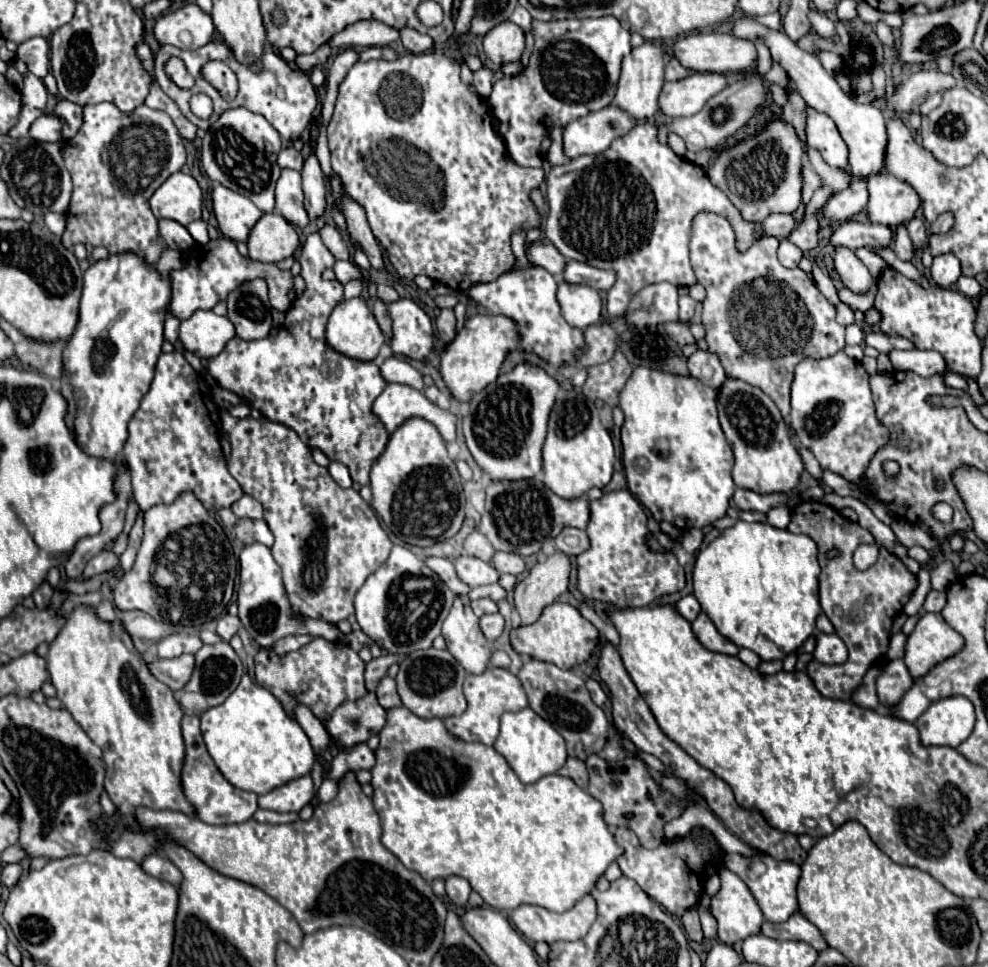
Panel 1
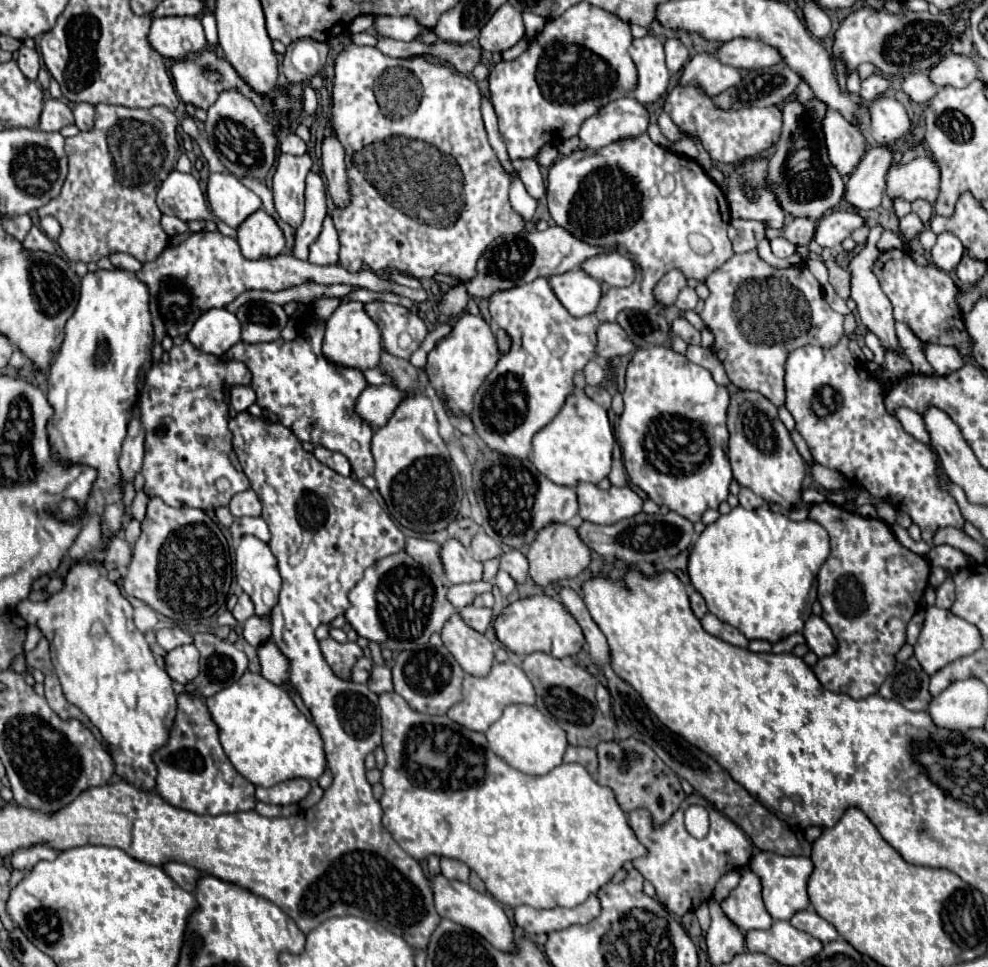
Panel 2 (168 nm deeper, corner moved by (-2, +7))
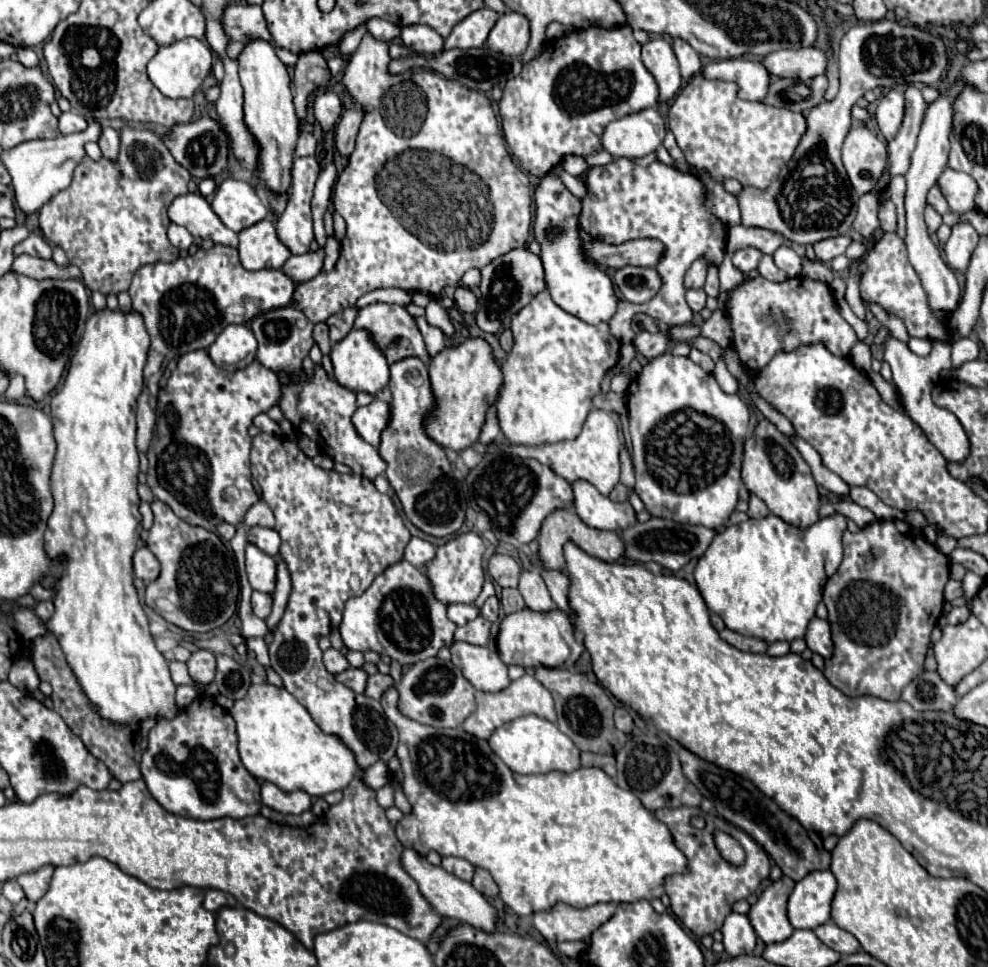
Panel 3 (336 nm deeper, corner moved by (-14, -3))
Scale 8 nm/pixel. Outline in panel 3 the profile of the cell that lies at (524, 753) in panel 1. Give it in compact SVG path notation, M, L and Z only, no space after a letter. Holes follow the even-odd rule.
M537 715L519 717L511 723L505 723L497 727L491 737L487 739L489 747L501 761L513 771L523 775L537 775L537 773L549 773L549 771L563 771L571 773L581 767L579 763L579 749L567 735L563 735L555 723L541 719Z

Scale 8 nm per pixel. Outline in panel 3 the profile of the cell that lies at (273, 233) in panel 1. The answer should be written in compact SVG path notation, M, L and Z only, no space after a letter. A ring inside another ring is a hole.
M263 219L247 229L243 229L239 233L239 259L241 259L241 265L247 269L247 271L259 271L259 269L281 269L283 263L291 257L291 253L287 251L287 247L283 247L283 243L279 243L279 237L277 237L277 231L275 231L275 225L271 219Z

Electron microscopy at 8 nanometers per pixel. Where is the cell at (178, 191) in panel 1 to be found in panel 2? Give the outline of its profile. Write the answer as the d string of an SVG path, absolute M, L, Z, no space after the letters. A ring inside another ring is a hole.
M171 171L157 193L157 205L159 205L161 213L165 213L165 215L175 215L187 223L199 221L199 219L213 219L223 235L227 235L227 237L237 235L237 231L233 227L217 221L215 215L209 213L205 195L203 195L197 179L191 173Z

